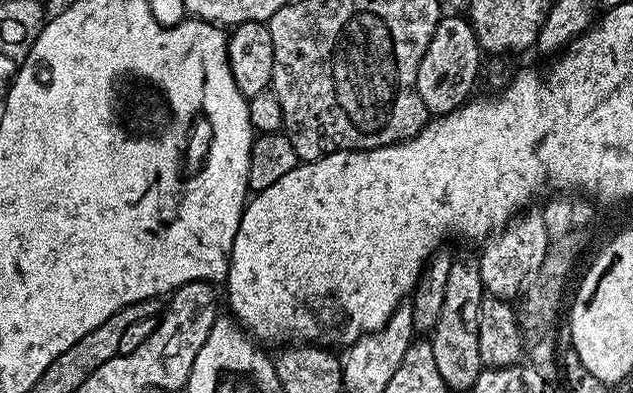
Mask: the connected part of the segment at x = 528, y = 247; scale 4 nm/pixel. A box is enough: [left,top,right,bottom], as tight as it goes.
[478,209,552,301]

